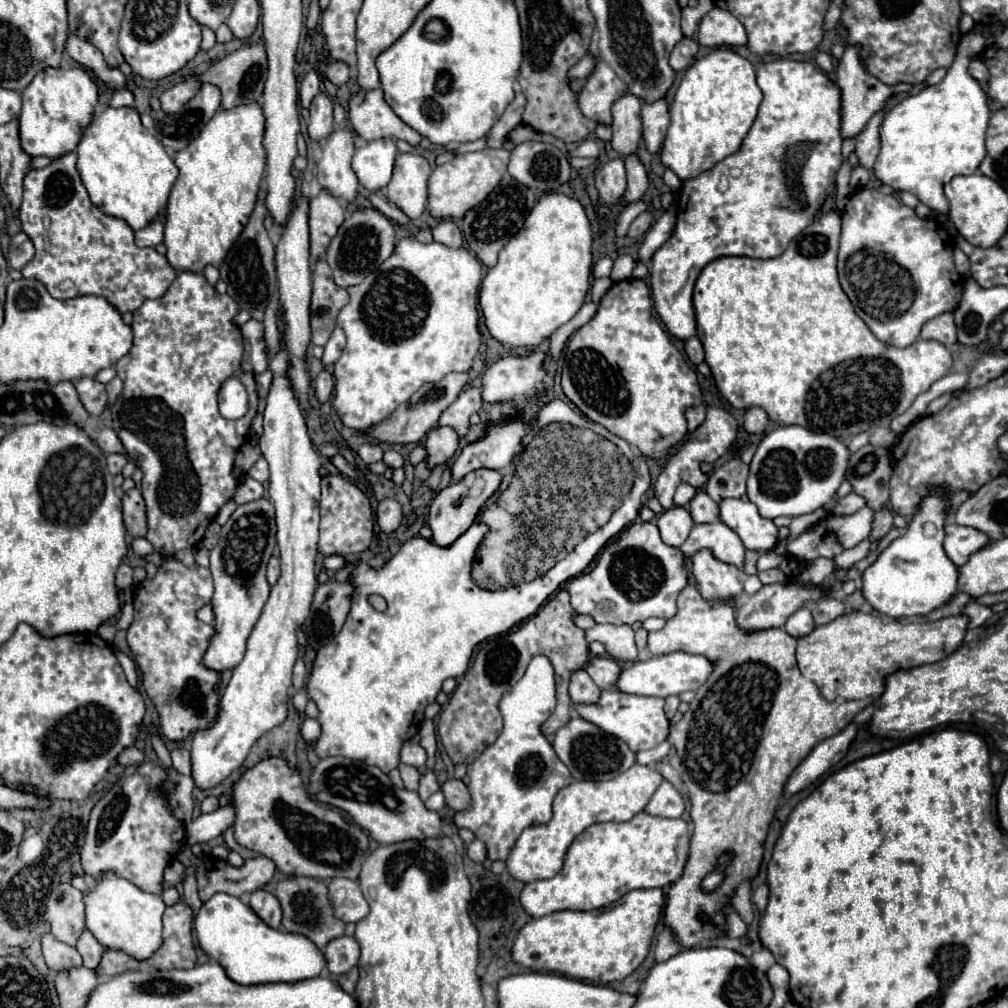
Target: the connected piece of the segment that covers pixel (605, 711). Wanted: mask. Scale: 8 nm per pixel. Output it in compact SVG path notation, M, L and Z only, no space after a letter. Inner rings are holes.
M615 687L601 691L601 697L595 705L573 705L579 717L585 721L591 721L605 733L611 733L625 741L631 751L639 749L653 749L669 735L669 719L663 711L663 699L661 697L639 697L639 695L627 695Z

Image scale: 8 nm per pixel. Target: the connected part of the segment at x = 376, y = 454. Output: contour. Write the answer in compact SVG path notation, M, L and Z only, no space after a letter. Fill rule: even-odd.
M365 443L359 447L359 457L363 459L363 463L375 463L375 461L381 461L383 457L383 449L375 443Z

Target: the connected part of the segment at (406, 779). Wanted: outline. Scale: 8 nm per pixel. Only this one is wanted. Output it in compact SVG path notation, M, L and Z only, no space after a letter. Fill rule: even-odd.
M399 763L399 773L401 773L401 779L403 779L403 783L405 783L405 789L415 791L415 789L419 787L419 777L421 777L421 775L419 775L419 771L417 771L415 767Z

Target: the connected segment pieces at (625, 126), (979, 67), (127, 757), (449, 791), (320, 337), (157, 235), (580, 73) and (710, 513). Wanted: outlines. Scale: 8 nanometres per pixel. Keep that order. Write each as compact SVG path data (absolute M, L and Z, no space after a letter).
M621 95L613 107L613 139L611 145L621 155L635 153L641 139L641 99L635 95Z
M973 59L971 65L969 65L969 73L979 81L979 83L985 83L989 79L989 71L985 67L985 63L981 59Z
M127 747L127 749L123 749L123 753L119 753L119 757L117 757L117 763L123 765L123 767L127 767L127 765L137 765L137 763L141 763L141 761L143 761L143 753L141 753L137 747Z
M447 779L441 787L443 795L445 795L445 801L447 805L453 809L453 811L463 811L469 807L469 791L465 787L465 783L461 779Z
M319 257L313 267L313 297L311 297L311 341L313 345L325 345L335 329L337 313L347 305L349 293L335 285L331 267L325 257Z
M161 213L145 229L135 233L135 243L139 247L155 247L155 245L159 245L163 241L163 225L165 225L165 215Z
M587 55L587 57L583 57L571 71L569 71L569 77L571 79L581 79L581 77L587 77L591 71L593 71L593 67L595 67L595 63L597 63L597 59L593 57L593 55Z
M699 491L687 509L695 523L713 523L719 519L719 505L705 491Z

